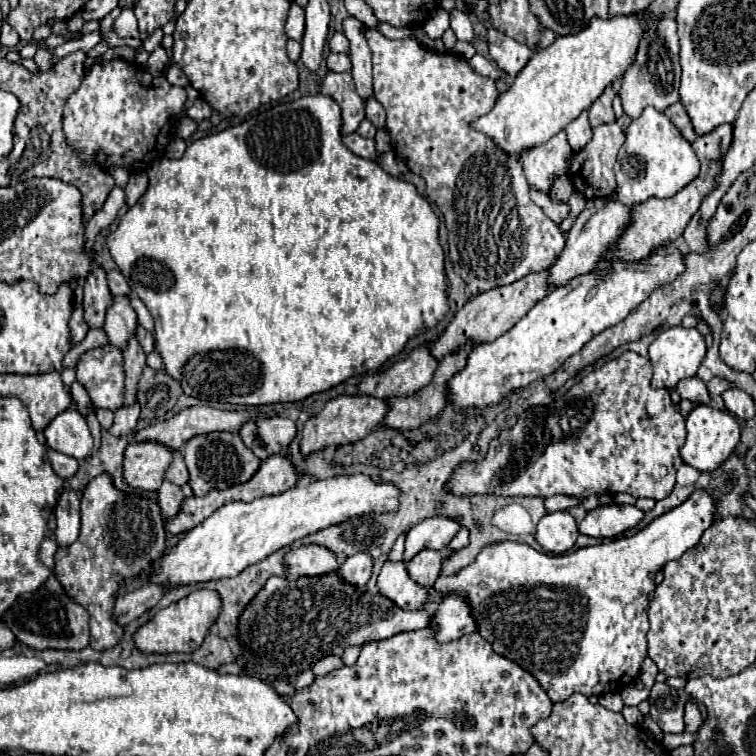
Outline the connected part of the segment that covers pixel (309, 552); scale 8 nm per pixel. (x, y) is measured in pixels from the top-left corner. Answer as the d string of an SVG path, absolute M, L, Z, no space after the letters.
M301 546L287 554L285 566L289 578L301 578L333 574L339 568L339 562L337 556L323 546Z

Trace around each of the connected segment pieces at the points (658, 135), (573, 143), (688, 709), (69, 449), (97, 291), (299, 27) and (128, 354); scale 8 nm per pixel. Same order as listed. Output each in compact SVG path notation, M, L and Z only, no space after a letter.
M651 106L627 128L627 140L619 150L617 166L617 194L625 206L635 206L651 196L671 198L699 176L699 160L691 144L663 112L657 112Z
M583 112L581 116L577 116L567 128L567 140L569 140L569 146L573 148L573 152L579 152L589 140L591 140L591 124L587 120L587 112Z
M687 702L685 704L685 730L695 734L695 732L699 732L701 724L703 724L703 718L701 718L699 708L693 702Z
M69 408L55 416L45 428L45 438L49 448L77 460L89 458L93 454L93 436L77 408Z
M101 268L93 270L87 276L83 290L85 290L85 298L83 298L85 322L91 328L101 328L103 326L103 314L105 314L107 306L111 306L111 292L107 288L105 272Z
M293 2L291 8L289 8L285 32L287 32L289 38L301 40L303 38L303 30L305 30L305 10Z
M131 336L127 348L123 350L123 370L125 370L125 404L135 402L137 398L137 382L139 374L145 368L145 352L139 346L137 338Z

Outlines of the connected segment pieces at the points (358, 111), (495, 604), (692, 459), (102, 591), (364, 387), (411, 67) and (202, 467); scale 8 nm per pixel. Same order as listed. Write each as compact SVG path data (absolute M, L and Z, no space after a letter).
M327 72L323 82L319 84L323 94L329 94L339 106L343 114L343 134L353 134L361 120L365 118L365 104L355 90L353 78L347 72Z
M695 490L681 506L655 518L631 538L579 548L561 556L537 552L521 542L497 542L483 548L475 562L463 568L457 576L441 574L435 580L433 590L441 594L465 594L473 606L475 620L479 622L477 632L495 646L497 654L511 658L531 672L549 694L551 702L565 702L575 692L583 696L621 692L627 684L637 680L641 664L647 658L647 606L653 598L655 574L667 562L681 558L683 552L699 542L703 532L715 520L715 508L717 498L713 494L707 490Z
M701 404L695 410L691 410L691 414L687 416L687 440L679 450L681 458L685 464L693 466L699 472L713 472L731 456L731 452L739 444L739 432L741 428L729 412Z
M101 474L87 484L87 488L83 490L83 496L81 496L79 538L73 544L69 544L65 548L61 546L57 550L55 576L59 578L59 582L63 584L67 594L77 604L87 608L87 612L91 614L91 648L93 650L107 650L107 648L115 646L123 636L123 628L111 620L115 592L117 592L119 584L123 584L123 580L133 578L139 572L143 572L149 566L149 562L159 558L159 554L163 554L163 552L165 552L165 530L163 530L163 514L159 510L157 500L145 500L143 496L123 494L123 492L115 490L115 486L111 484L111 478L107 474Z
M421 346L409 358L391 364L387 370L381 370L381 374L367 374L359 382L357 394L381 400L413 396L427 386L427 382L431 382L435 368L437 360L429 354L429 346Z
M367 28L365 30L365 36L367 36L367 42L369 42L369 48L373 52L373 94L375 98L381 102L381 106L385 108L387 112L387 130L389 134L393 136L395 140L395 150L401 154L401 158L407 162L409 170L417 176L421 176L427 184L427 198L433 200L437 204L437 208L443 212L445 216L445 224L447 224L447 230L449 230L449 258L453 262L453 268L455 268L455 274L459 274L467 286L471 288L473 296L481 294L481 292L487 292L491 288L499 288L499 286L507 286L507 284L513 284L521 278L525 278L527 274L533 274L533 272L541 272L541 270L547 270L557 258L559 254L563 252L565 248L565 236L563 232L559 230L559 226L547 218L543 214L543 210L531 200L529 196L529 186L523 178L523 168L521 168L521 162L519 162L519 156L517 154L509 154L509 152L503 152L497 142L493 138L487 138L483 132L477 132L471 124L479 118L479 116L485 116L493 110L497 98L499 98L499 90L495 86L495 82L491 78L485 78L481 74L477 74L469 62L459 56L459 54L453 54L453 52L445 52L445 54L439 54L439 52L431 52L427 48L423 48L421 44L417 44L413 38L407 38L407 40L389 40L385 36L381 36L379 32L375 32L373 28Z
M211 432L211 434L199 434L185 442L183 446L185 464L189 468L189 484L193 488L195 496L203 496L209 490L215 488L229 488L233 484L247 482L255 470L259 468L261 460L243 446L241 438L233 432Z

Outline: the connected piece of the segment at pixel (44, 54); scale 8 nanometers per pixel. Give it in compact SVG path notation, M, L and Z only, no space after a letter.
M37 48L37 54L35 54L33 60L37 62L37 66L39 66L41 72L45 72L45 70L51 68L51 64L49 64L49 60L51 60L51 52L45 50L45 48Z

